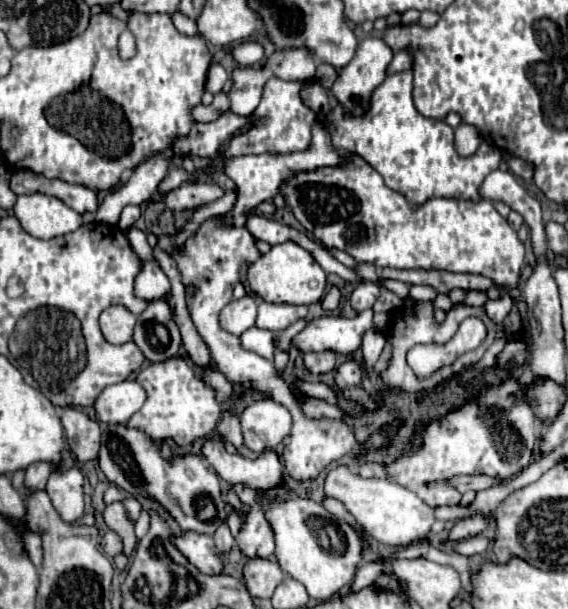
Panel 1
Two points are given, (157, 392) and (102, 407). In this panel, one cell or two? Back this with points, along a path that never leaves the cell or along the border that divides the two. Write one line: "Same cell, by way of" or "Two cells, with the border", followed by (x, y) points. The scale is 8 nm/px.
Two cells, with the border (126, 424), (142, 408), (147, 398), (146, 390), (134, 377)

